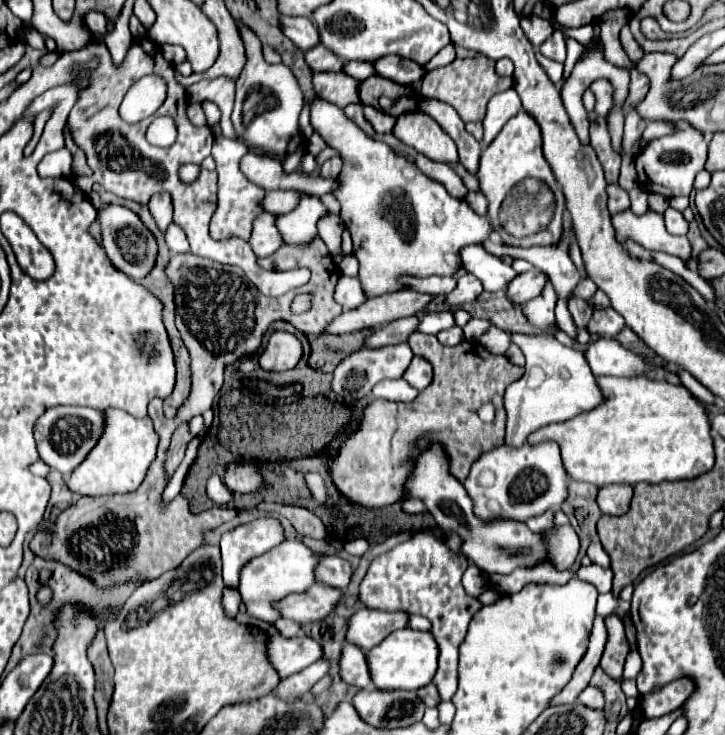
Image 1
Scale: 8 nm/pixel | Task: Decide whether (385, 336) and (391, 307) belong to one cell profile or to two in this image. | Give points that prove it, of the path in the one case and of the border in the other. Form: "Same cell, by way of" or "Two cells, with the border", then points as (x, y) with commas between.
Two cells, with the border (373, 330), (386, 326), (388, 323), (396, 321), (396, 319), (403, 319), (412, 315), (422, 315)

